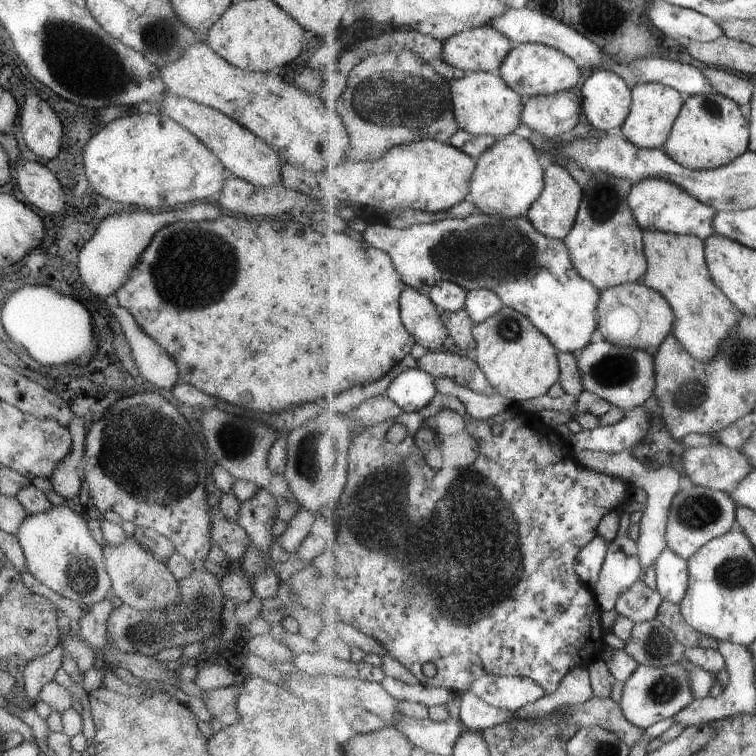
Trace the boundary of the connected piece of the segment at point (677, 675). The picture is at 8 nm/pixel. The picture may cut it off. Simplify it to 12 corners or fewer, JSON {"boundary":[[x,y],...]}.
{"boundary":[[683,662],[641,665],[620,704],[648,730],[695,702]]}

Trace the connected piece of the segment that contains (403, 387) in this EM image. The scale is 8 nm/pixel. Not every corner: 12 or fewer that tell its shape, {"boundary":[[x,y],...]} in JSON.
{"boundary":[[422,369],[403,372],[386,393],[405,411],[431,404],[439,393]]}

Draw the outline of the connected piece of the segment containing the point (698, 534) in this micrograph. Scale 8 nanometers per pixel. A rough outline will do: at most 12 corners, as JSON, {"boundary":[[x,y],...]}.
{"boundary":[[701,485],[676,496],[669,548],[690,561],[738,521],[730,493]]}

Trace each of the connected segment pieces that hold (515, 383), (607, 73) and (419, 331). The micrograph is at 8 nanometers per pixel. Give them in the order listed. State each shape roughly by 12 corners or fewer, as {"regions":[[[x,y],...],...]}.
{"regions":[[[505,305],[476,325],[477,362],[514,404],[561,380],[558,348]],[[612,70],[589,77],[582,95],[591,125],[622,129],[633,89]],[[408,286],[402,320],[418,345],[445,349],[450,330],[432,298]]]}

